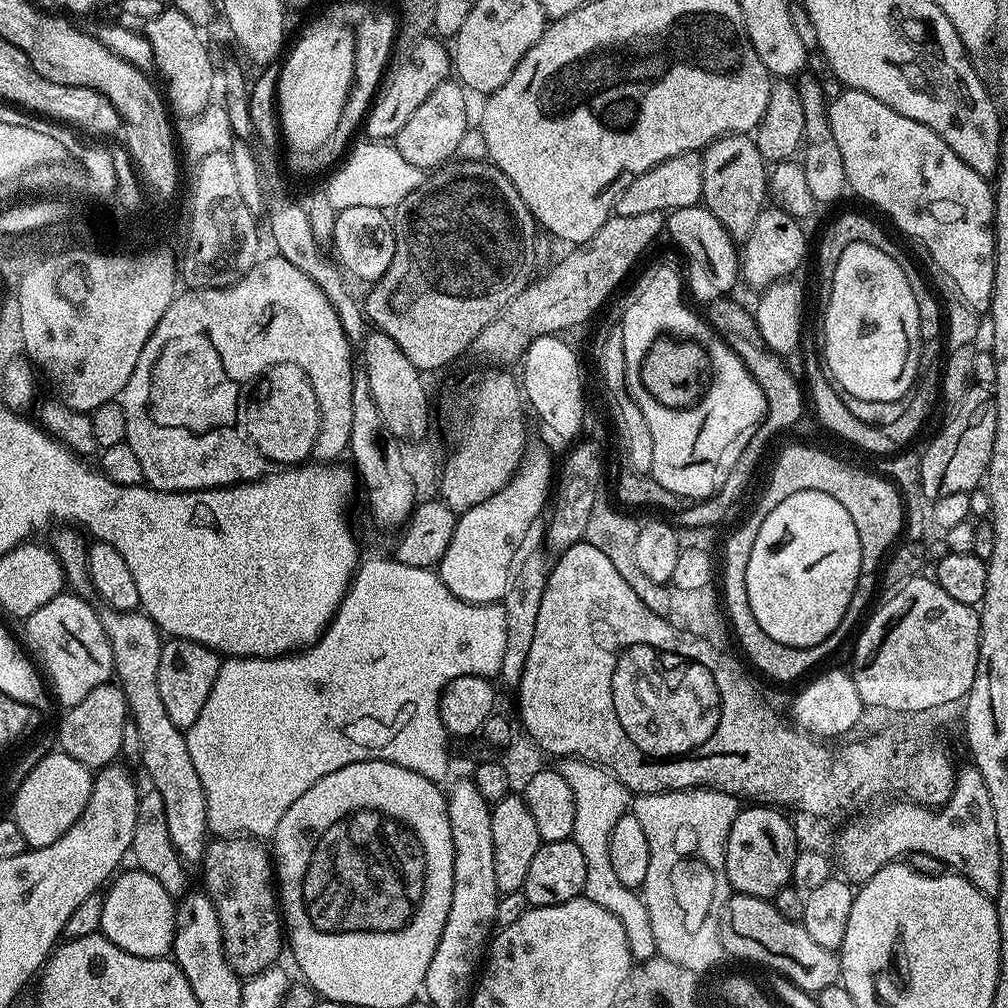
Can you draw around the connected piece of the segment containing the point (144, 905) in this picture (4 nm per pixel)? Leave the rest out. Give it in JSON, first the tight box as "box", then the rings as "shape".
{"box":[100,867,177,957],"shape":[[[138,867],[129,868],[129,872],[121,871],[103,893],[100,932],[110,942],[114,942],[114,946],[135,956],[167,957],[171,953],[176,933],[177,901],[173,893],[168,892],[162,882],[158,882],[158,878],[150,878],[150,874]]]}

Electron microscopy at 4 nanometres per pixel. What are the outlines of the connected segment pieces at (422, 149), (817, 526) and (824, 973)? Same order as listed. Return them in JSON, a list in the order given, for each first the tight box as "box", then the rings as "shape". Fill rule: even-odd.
[{"box":[394,82,468,170],"shape":[[[445,82],[410,114],[410,122],[394,137],[396,149],[415,168],[435,170],[451,161],[459,153],[462,138],[468,133],[468,100],[465,89],[456,82]]]},{"box":[747,492,860,648],"shape":[[[804,492],[804,496],[790,496],[783,500],[774,506],[767,524],[761,529],[748,569],[747,593],[758,626],[762,626],[774,642],[782,642],[791,648],[809,648],[827,640],[840,623],[845,623],[844,616],[860,576],[856,564],[860,564],[856,532],[852,532],[852,520],[844,516],[844,508],[840,508],[836,500],[816,496],[816,492]]]},{"box":[720,895,840,994],"shape":[[[729,895],[720,915],[720,941],[729,957],[765,964],[768,970],[785,976],[804,992],[819,994],[840,980],[839,955],[833,949],[818,946],[818,942],[806,934],[803,924],[782,918],[775,903],[762,896]]]}]

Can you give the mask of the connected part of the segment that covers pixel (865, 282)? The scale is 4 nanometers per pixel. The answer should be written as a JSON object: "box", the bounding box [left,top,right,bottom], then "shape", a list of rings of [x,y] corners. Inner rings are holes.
{"box":[822,244,922,402],"shape":[[[856,244],[844,252],[840,268],[836,268],[836,289],[832,292],[832,308],[822,308],[824,318],[824,352],[822,360],[826,371],[843,391],[857,398],[870,398],[877,402],[894,402],[907,397],[916,383],[919,370],[922,341],[918,330],[918,302],[914,302],[914,290],[902,274],[902,266],[892,264],[888,256],[868,248],[868,244]]]}

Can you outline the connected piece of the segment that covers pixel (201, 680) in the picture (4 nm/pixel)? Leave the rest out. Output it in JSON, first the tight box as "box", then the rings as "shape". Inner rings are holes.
{"box":[158,638,221,730],"shape":[[[172,638],[161,647],[158,694],[162,698],[162,706],[166,706],[166,714],[170,714],[170,722],[174,722],[176,728],[186,730],[198,722],[198,714],[202,714],[202,706],[206,706],[206,698],[210,698],[210,686],[214,686],[214,678],[218,678],[221,663],[219,652],[198,642]]]}

